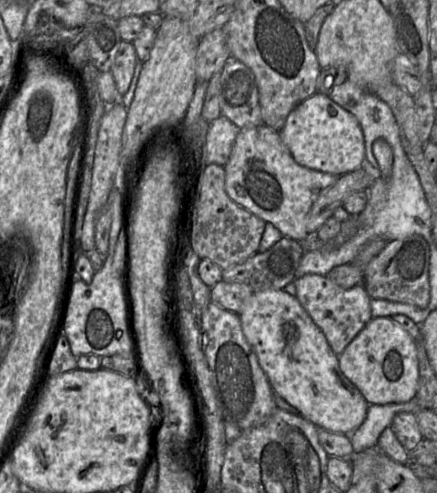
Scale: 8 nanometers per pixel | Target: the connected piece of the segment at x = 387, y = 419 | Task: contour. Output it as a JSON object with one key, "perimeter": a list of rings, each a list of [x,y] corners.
{"perimeter":[[[414,397],[404,403],[384,405],[369,405],[363,423],[352,433],[344,434],[353,446],[353,453],[358,454],[368,448],[377,446],[377,440],[382,431],[391,425],[394,416],[401,412],[416,413],[421,410]]]}

